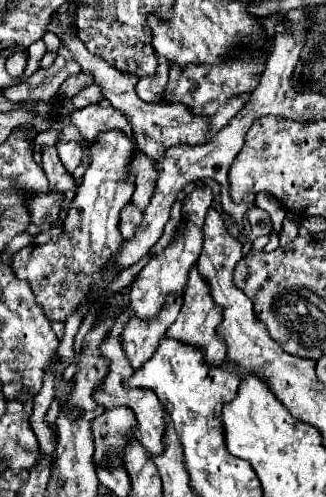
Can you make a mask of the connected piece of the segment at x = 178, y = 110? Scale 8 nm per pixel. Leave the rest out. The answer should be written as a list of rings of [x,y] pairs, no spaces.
[[[54,19],[50,21],[48,25],[48,31],[56,33],[60,39],[66,41],[68,49],[74,53],[74,59],[80,63],[82,71],[88,71],[94,75],[94,81],[96,85],[102,87],[102,93],[104,97],[112,103],[112,107],[116,107],[118,111],[122,111],[126,115],[126,119],[130,121],[132,125],[132,131],[134,131],[134,139],[136,139],[136,145],[140,147],[140,151],[144,155],[148,155],[150,159],[160,159],[164,155],[164,149],[172,147],[172,145],[200,145],[200,143],[206,143],[214,137],[216,131],[220,131],[224,125],[228,125],[228,121],[244,107],[244,103],[248,101],[250,95],[240,95],[240,97],[232,97],[226,105],[222,105],[218,109],[218,113],[214,117],[194,117],[190,113],[190,109],[186,105],[180,105],[180,103],[144,103],[136,91],[134,91],[134,85],[138,81],[136,75],[124,75],[122,71],[116,71],[112,65],[108,65],[104,59],[88,53],[86,45],[76,37],[76,31],[72,27],[60,27],[58,23],[54,23]]]

